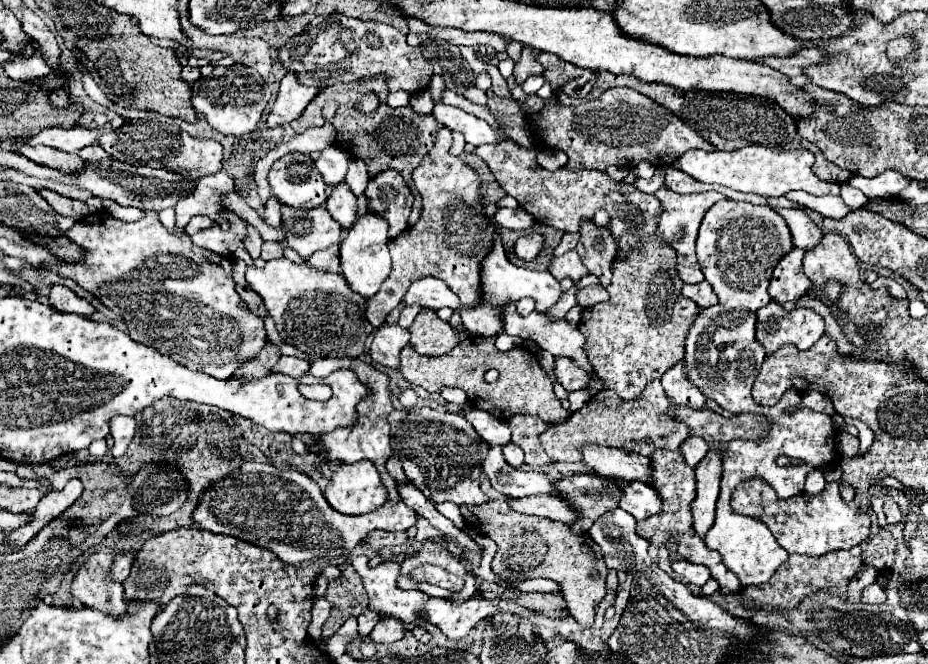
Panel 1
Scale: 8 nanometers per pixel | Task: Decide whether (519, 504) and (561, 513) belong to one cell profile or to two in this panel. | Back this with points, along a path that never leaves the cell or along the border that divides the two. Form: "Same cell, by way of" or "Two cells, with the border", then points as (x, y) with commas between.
Same cell, by way of (547, 503)

